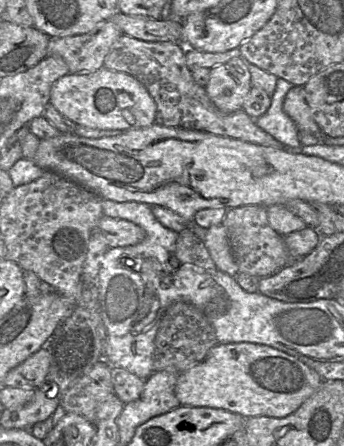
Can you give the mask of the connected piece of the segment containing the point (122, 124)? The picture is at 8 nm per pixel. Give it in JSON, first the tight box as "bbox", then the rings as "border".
{"bbox":[49,67,157,130],"border":[[[105,67],[59,78],[51,87],[49,103],[75,124],[91,129],[137,130],[156,122],[157,106],[146,87],[127,73]]]}

